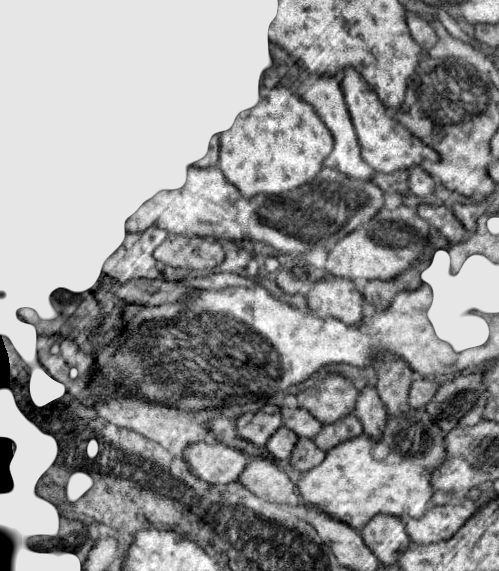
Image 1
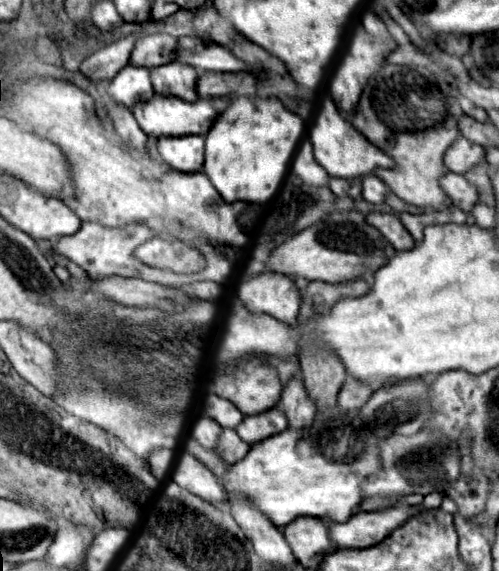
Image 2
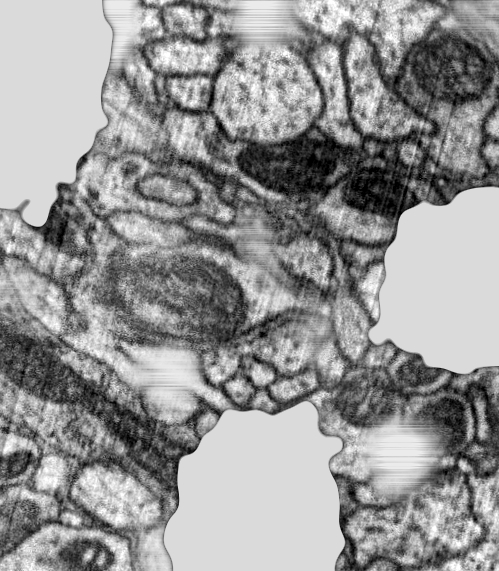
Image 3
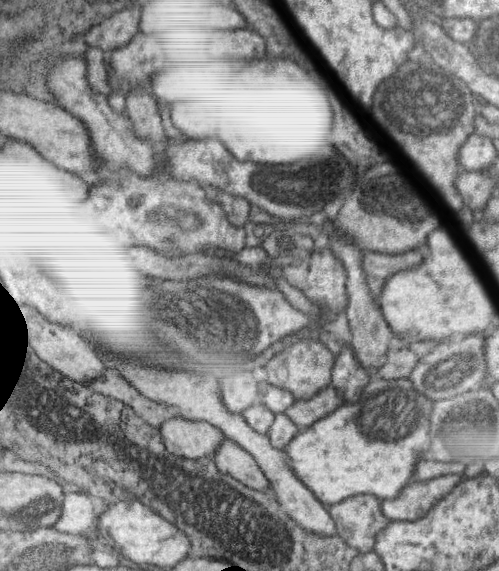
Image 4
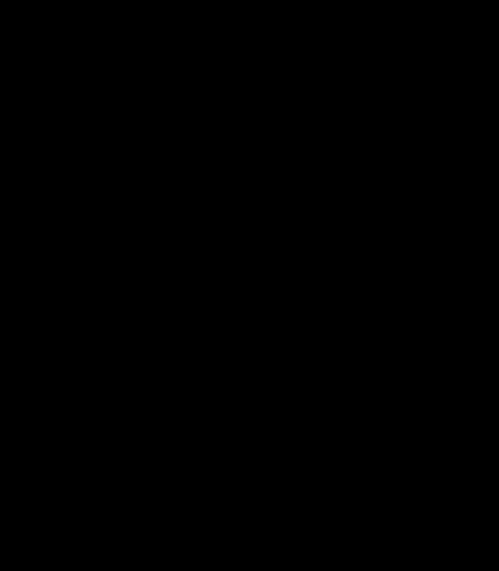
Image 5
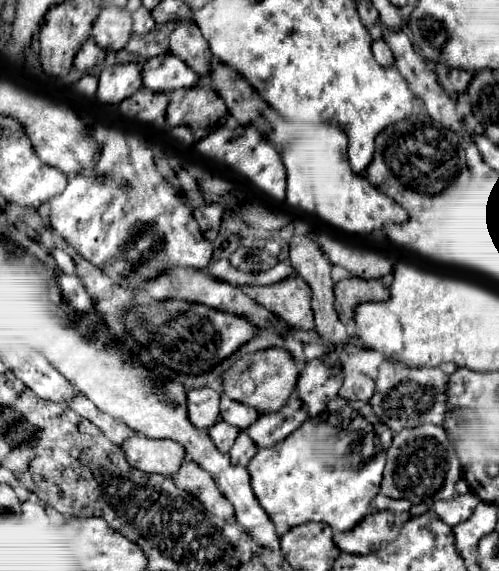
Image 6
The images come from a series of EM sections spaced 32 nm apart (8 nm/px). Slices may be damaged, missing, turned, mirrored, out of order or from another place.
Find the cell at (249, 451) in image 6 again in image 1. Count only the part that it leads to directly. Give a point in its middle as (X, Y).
(306, 456)

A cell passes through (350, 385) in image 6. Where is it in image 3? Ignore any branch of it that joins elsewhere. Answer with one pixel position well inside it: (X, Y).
(381, 352)

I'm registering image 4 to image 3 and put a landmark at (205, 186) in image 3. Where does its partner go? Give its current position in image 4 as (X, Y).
(214, 211)

